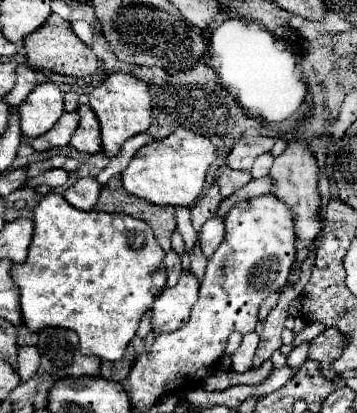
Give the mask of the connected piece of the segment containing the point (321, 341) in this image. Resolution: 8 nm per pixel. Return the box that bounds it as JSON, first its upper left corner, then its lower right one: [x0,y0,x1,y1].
[307,329,341,379]

